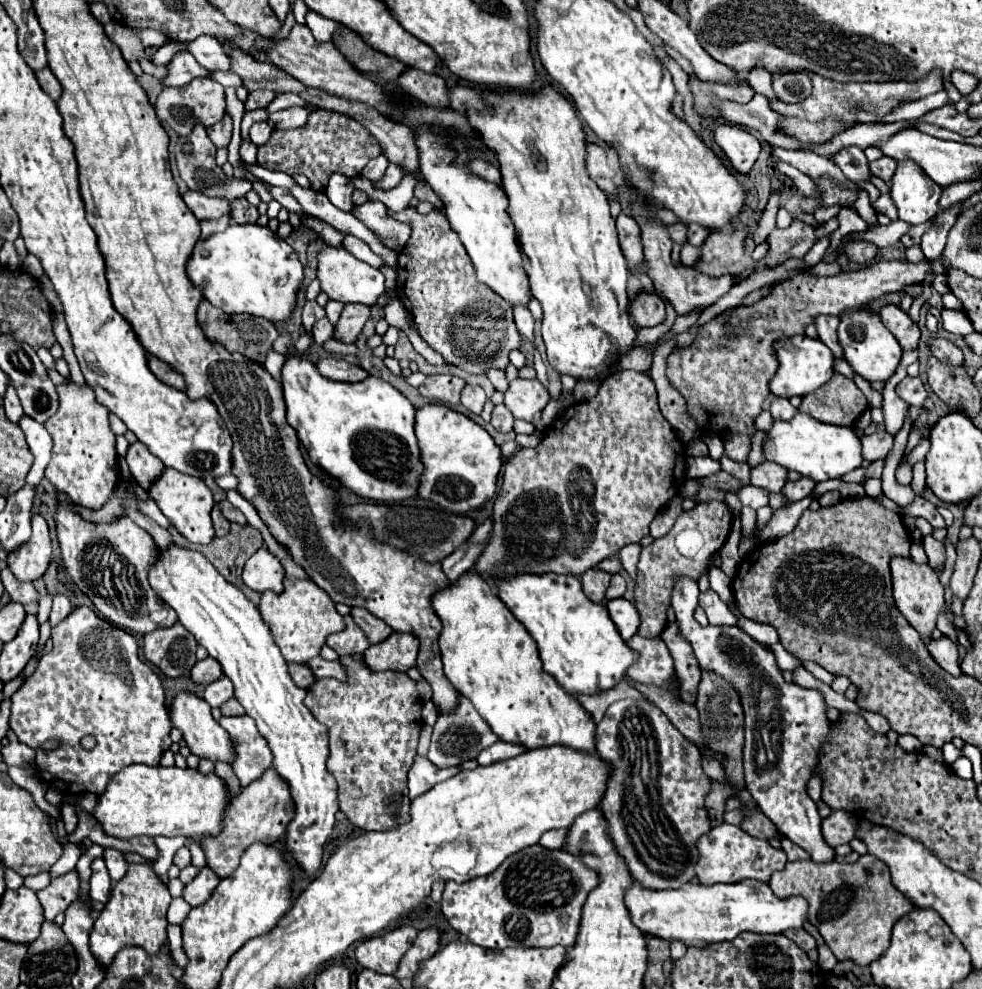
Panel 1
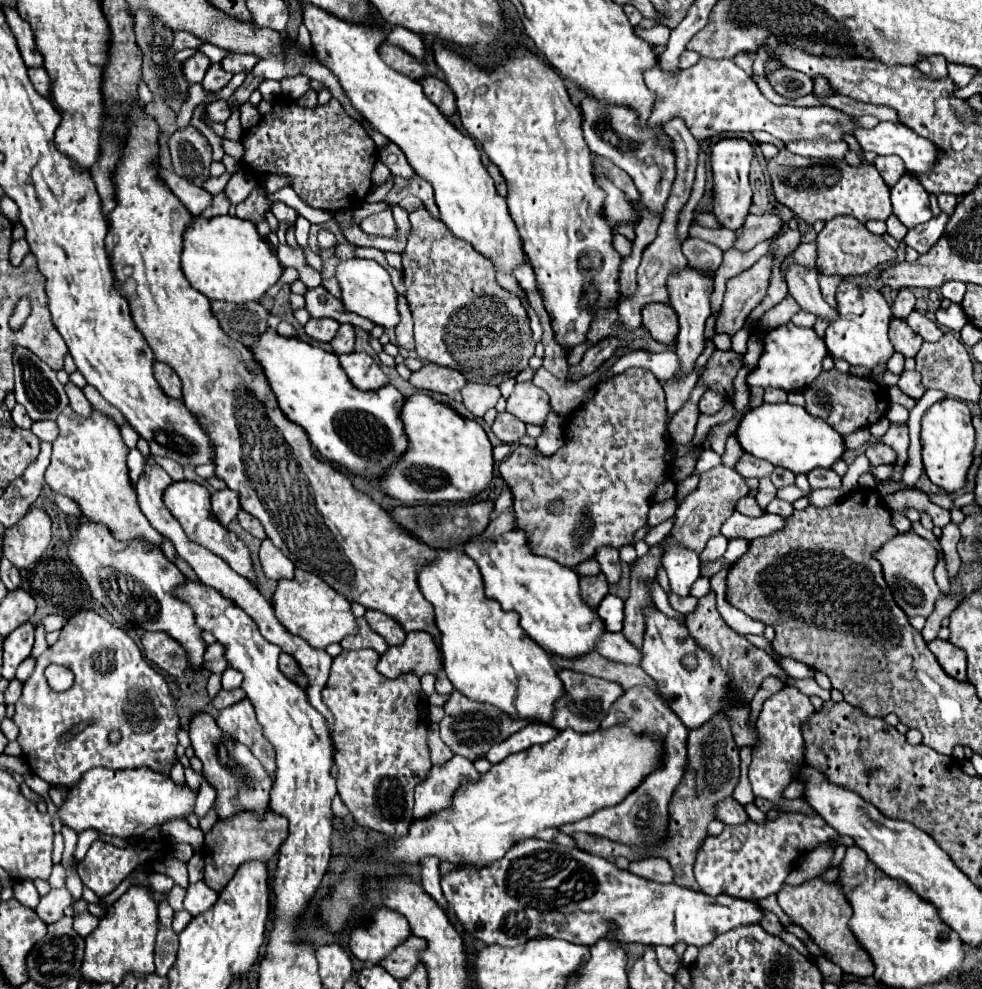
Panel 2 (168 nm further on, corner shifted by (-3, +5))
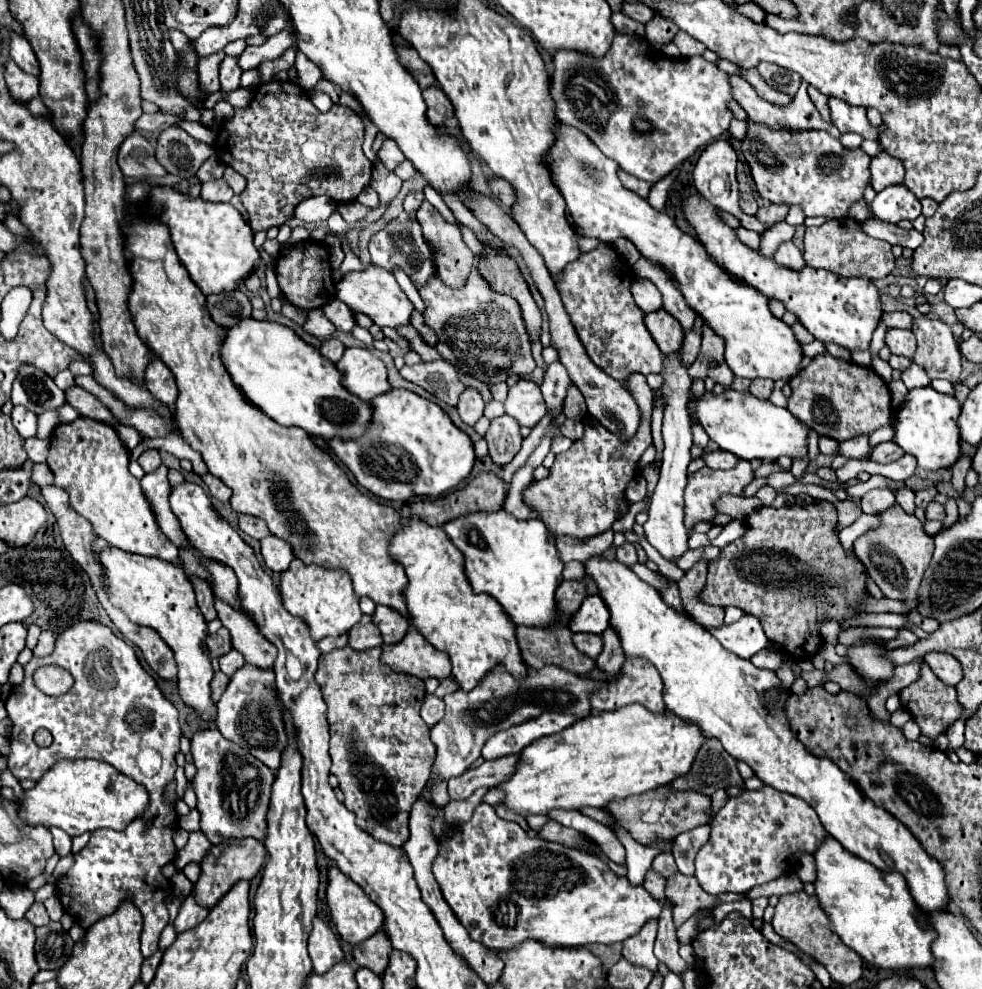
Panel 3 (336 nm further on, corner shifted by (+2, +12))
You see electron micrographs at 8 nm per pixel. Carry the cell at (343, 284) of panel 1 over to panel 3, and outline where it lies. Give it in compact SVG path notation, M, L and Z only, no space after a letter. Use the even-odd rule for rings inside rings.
M369 265L363 271L347 273L337 283L335 295L343 303L347 303L353 311L369 315L375 321L375 325L379 325L379 327L393 327L395 329L399 325L405 325L405 323L409 323L409 317L411 317L411 311L413 311L413 303L401 291L401 287L397 285L395 277L387 269L383 269L379 265Z

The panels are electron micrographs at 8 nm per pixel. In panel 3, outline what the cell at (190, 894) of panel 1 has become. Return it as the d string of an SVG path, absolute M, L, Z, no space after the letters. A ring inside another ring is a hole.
M189 893L189 895L185 897L181 909L179 909L177 919L173 921L173 923L175 923L175 929L177 929L179 933L181 933L181 931L187 931L187 929L199 925L199 921L203 921L203 919L207 917L207 913L209 913L209 909L203 907L203 905L199 905L199 903L195 901L195 893Z

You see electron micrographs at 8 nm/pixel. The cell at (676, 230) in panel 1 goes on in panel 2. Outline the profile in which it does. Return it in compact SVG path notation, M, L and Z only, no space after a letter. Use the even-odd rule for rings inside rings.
M692 224L690 226L690 236L694 238L702 238L706 242L712 242L714 246L718 246L720 250L730 250L736 242L736 232L734 230L726 230L726 228L720 228L720 230L710 230L710 228L704 228L704 226L696 226Z

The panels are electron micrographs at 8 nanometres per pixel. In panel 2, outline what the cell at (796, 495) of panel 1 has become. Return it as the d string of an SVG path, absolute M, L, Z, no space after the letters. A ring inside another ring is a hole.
M814 468L812 472L808 472L808 482L810 488L840 488L840 476L830 470L830 468Z

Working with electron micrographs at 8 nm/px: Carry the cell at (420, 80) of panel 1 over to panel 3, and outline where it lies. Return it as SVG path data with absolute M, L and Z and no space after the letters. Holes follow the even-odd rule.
M431 85L427 89L423 89L423 99L427 103L427 119L433 125L443 125L449 117L455 115L453 105L449 101L449 97L443 93L441 87Z

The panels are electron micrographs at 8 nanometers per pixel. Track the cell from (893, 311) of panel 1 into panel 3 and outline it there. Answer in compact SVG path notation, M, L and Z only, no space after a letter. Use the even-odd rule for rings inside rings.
M889 329L885 335L885 343L891 349L893 355L903 355L903 357L913 357L915 353L915 335L913 331L903 331L903 329Z

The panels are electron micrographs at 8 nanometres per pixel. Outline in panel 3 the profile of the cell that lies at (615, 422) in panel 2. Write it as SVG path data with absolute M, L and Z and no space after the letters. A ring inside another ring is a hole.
M631 373L625 383L629 385L629 393L633 395L633 399L641 409L643 421L637 433L627 441L623 441L623 437L611 433L589 415L583 437L577 439L569 451L555 457L555 463L549 469L549 477L533 481L523 491L525 505L529 505L539 515L551 537L567 535L575 539L589 539L611 529L613 521L629 511L625 489L639 473L639 459L643 451L653 443L651 437L653 395L645 381L645 375L641 373Z

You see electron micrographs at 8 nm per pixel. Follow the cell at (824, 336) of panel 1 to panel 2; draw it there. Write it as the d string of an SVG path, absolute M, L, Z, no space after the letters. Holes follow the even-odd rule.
M790 264L786 268L786 282L788 282L790 296L800 304L802 310L812 312L820 318L828 318L830 322L838 318L838 312L834 308L830 308L820 294L818 274L814 268Z

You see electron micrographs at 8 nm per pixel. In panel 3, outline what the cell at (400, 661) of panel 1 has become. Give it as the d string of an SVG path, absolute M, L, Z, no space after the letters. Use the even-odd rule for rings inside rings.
M409 627L407 635L399 643L383 645L381 661L397 673L407 673L419 679L445 679L451 675L447 653L435 649L415 627Z

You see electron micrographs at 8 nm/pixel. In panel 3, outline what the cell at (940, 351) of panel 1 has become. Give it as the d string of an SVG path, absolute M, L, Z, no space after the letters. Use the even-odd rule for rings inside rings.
M895 311L895 313L885 313L883 321L887 323L887 327L899 327L899 329L911 329L913 327L913 315L905 313L905 311Z

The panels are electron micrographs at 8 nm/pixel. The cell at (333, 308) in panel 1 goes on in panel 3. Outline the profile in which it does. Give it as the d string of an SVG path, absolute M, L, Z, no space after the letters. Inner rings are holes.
M345 236L341 237L341 244L345 253L345 258L337 270L332 270L334 282L338 282L348 271L363 271L363 269L365 269L358 256L352 251Z

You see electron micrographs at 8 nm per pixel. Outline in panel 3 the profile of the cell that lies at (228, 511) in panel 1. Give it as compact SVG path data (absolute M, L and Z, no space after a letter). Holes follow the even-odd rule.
M239 515L239 527L241 527L241 531L245 531L249 537L253 537L257 541L269 535L269 529L267 529L265 521L261 521L253 515Z

